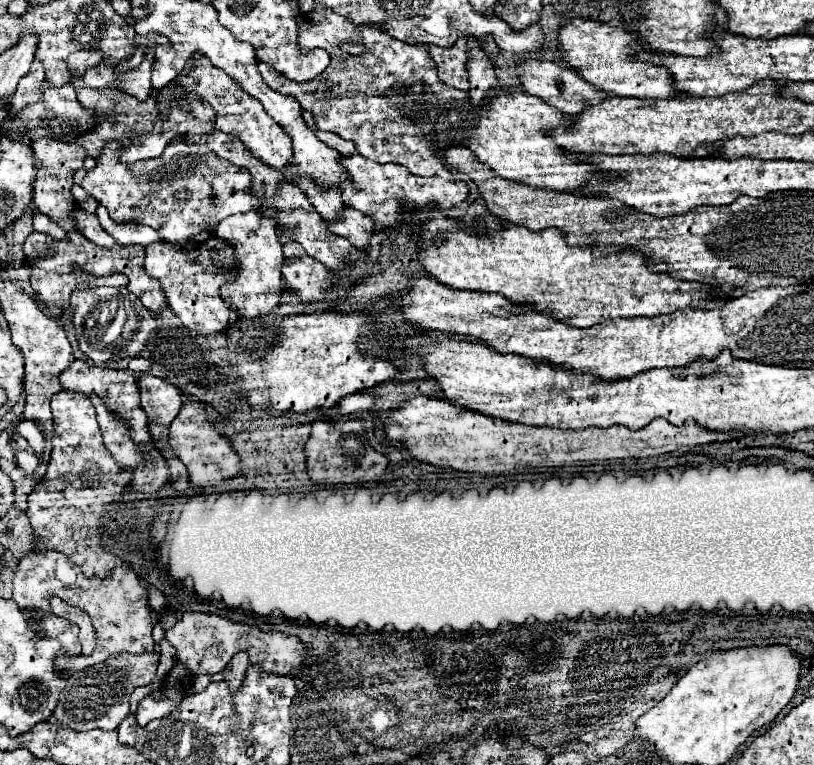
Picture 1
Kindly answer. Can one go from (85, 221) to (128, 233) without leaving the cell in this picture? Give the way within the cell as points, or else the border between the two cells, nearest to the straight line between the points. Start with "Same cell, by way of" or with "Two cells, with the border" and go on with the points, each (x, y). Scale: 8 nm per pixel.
Two cells, with the border (95, 213), (105, 233), (111, 234), (112, 238), (116, 239), (117, 245)

